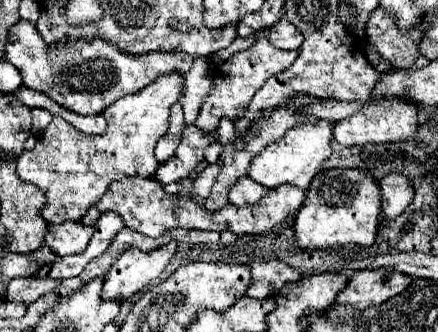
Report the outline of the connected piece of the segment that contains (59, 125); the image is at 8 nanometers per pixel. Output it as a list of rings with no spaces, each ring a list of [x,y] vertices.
[[[162,74],[162,78],[156,78],[150,86],[146,86],[144,90],[126,96],[114,104],[110,104],[102,114],[108,120],[108,130],[102,136],[88,136],[82,134],[78,128],[70,126],[68,122],[64,122],[62,118],[54,118],[48,128],[42,132],[42,136],[38,138],[34,150],[24,150],[18,158],[18,176],[24,182],[30,182],[34,186],[38,186],[40,190],[46,192],[48,196],[48,204],[42,210],[42,216],[48,224],[60,224],[60,222],[68,222],[68,220],[80,220],[86,210],[90,210],[90,206],[96,206],[102,198],[102,194],[106,192],[106,188],[122,178],[132,178],[132,176],[140,176],[140,178],[152,178],[154,170],[158,168],[158,160],[154,156],[154,148],[158,144],[158,140],[162,138],[162,134],[166,134],[170,122],[170,106],[180,98],[182,94],[182,74]]]

